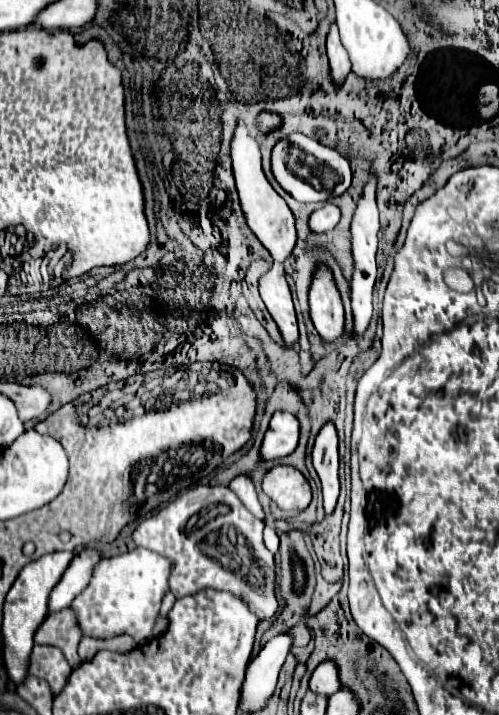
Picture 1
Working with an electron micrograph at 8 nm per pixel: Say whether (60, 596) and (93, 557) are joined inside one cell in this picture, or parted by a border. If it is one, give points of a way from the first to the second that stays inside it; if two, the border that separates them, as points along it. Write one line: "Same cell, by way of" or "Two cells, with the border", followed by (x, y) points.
Same cell, by way of (77, 578)

